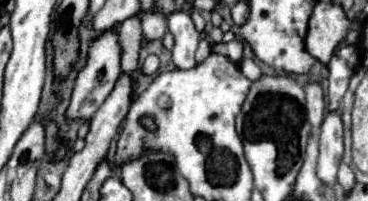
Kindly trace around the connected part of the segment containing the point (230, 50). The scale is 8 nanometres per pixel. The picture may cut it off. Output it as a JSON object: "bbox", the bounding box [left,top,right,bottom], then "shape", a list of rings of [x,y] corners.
{"bbox":[213,41,243,61],"shape":[[[231,41],[231,43],[221,43],[221,45],[213,45],[213,51],[229,57],[231,61],[239,61],[243,57],[243,41]]]}

